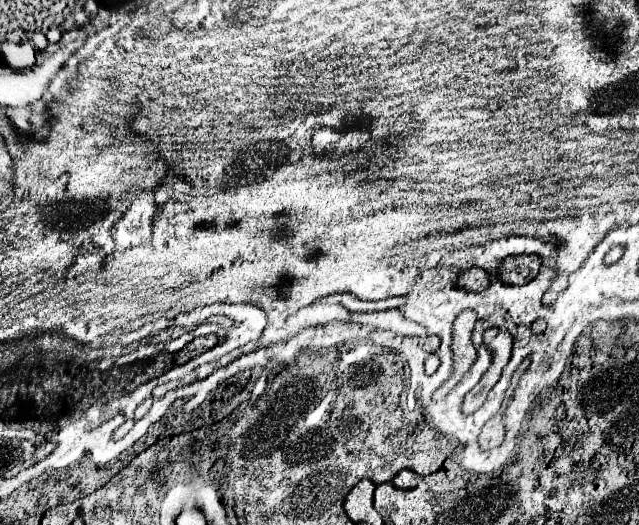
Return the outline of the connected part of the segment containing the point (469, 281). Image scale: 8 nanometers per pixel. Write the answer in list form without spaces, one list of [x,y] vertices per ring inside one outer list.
[[[472,267],[472,269],[466,269],[466,271],[460,271],[458,273],[458,279],[456,279],[456,285],[464,291],[482,291],[486,289],[490,283],[490,277],[484,269],[478,269],[478,267]]]

